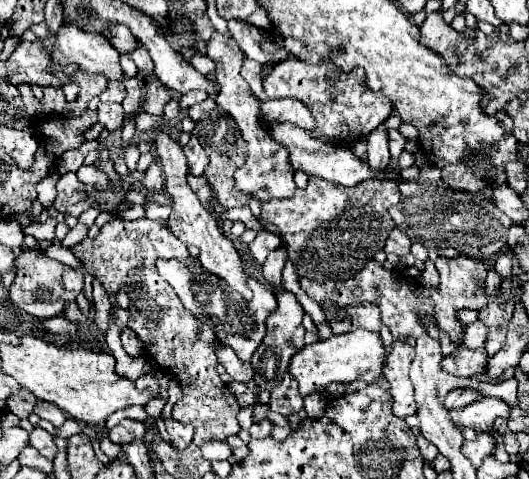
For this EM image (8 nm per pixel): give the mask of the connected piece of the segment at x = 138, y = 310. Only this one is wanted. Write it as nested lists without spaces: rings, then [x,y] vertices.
[[[111,219],[109,223],[105,223],[99,231],[99,235],[95,239],[85,239],[81,243],[77,243],[73,247],[73,253],[79,261],[87,263],[89,273],[97,275],[99,281],[105,285],[105,289],[109,293],[115,291],[125,291],[131,297],[131,317],[129,317],[129,327],[139,335],[139,339],[145,343],[145,353],[151,355],[165,371],[169,371],[171,375],[175,375],[175,381],[181,385],[183,389],[183,399],[179,405],[173,407],[173,417],[181,423],[191,423],[195,427],[195,445],[201,447],[207,441],[225,441],[229,435],[237,435],[241,431],[239,423],[237,423],[237,413],[239,413],[239,403],[235,399],[235,395],[231,393],[228,385],[221,383],[219,373],[215,371],[217,367],[217,357],[213,353],[213,347],[217,345],[217,337],[215,333],[209,329],[209,325],[203,325],[195,315],[191,315],[185,307],[181,307],[179,297],[173,293],[173,287],[157,273],[155,269],[155,259],[163,257],[163,259],[179,259],[187,265],[191,265],[195,271],[199,271],[199,261],[195,257],[189,255],[187,247],[161,223],[161,221],[151,221],[151,219],[143,219],[143,221],[119,221],[119,219]]]

